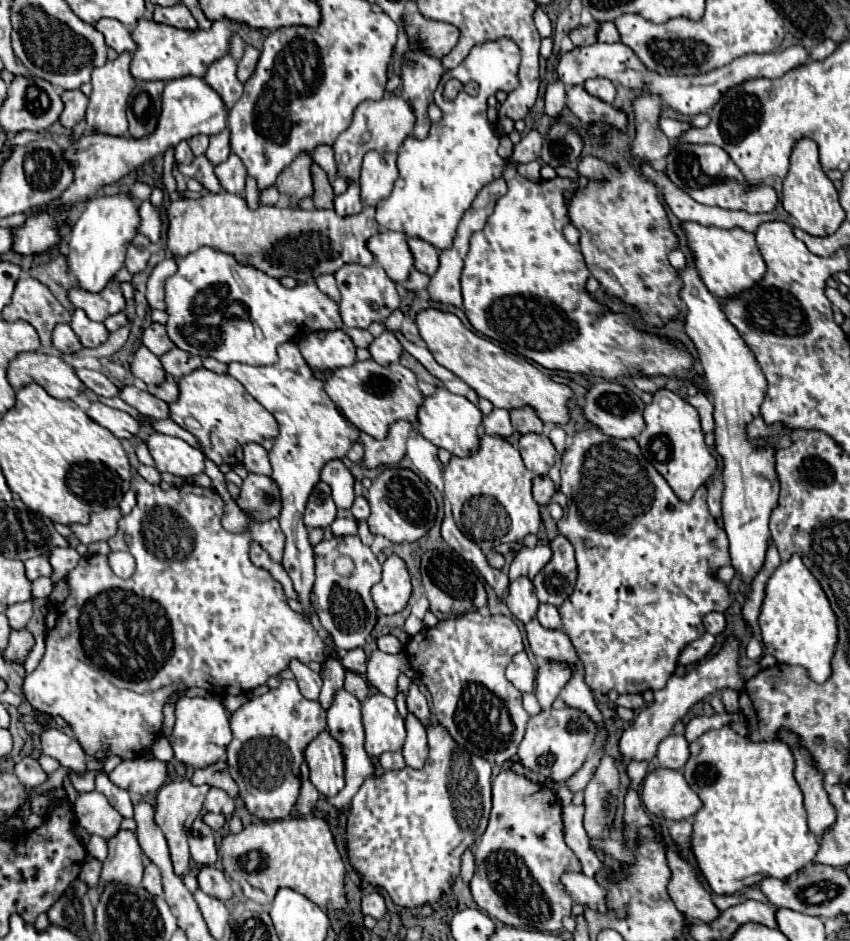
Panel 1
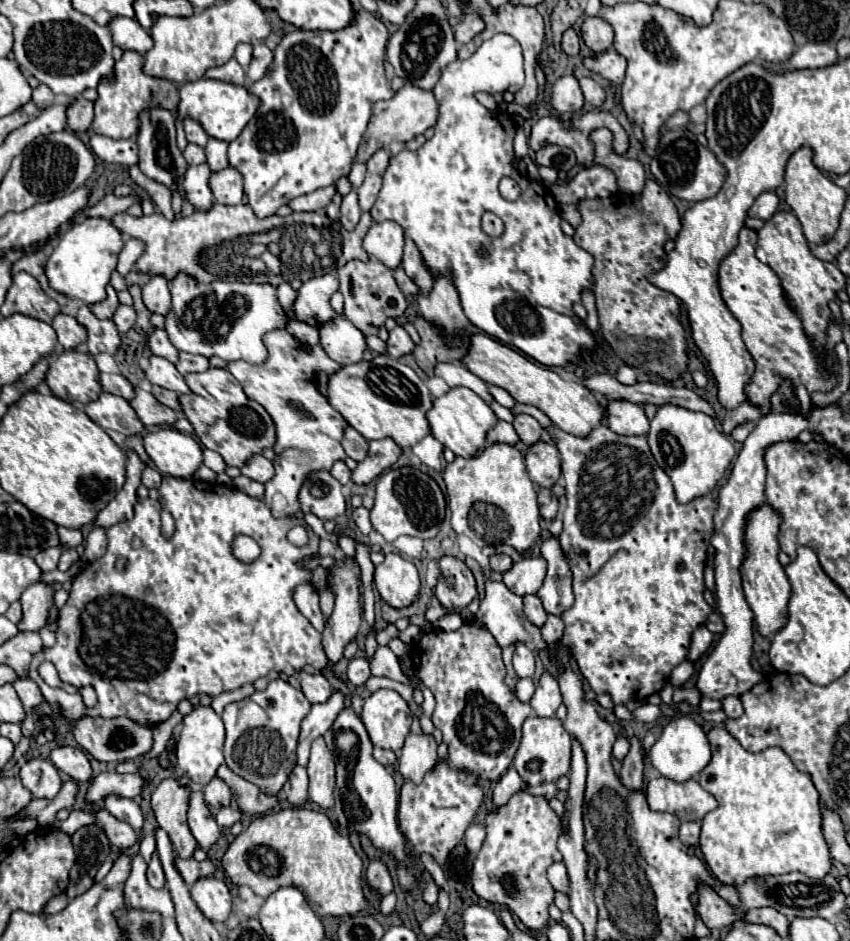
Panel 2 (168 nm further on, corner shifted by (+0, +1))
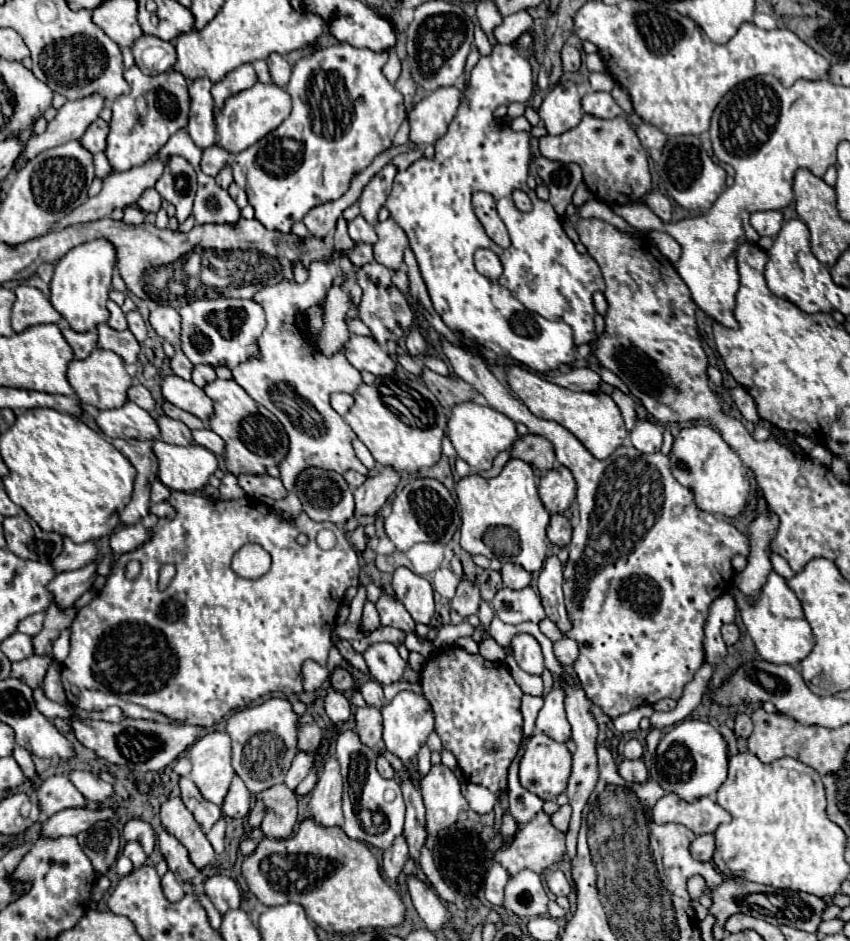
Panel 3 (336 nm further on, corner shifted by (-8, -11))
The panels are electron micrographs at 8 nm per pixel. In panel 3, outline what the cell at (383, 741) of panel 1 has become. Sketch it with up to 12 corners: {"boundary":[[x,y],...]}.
{"boundary":[[400,691],[382,707],[386,751],[414,759],[434,731],[430,703]]}

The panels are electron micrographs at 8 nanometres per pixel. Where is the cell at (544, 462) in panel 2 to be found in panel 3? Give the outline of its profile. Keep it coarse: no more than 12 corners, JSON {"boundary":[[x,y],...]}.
{"boundary":[[564,465],[540,477],[538,493],[550,513],[564,513],[576,483]]}

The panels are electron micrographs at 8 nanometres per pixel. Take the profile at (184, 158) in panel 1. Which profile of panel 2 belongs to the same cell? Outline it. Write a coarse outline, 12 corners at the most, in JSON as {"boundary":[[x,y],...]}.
{"boundary":[[188,143],[184,157],[188,165],[206,161],[204,149]]}

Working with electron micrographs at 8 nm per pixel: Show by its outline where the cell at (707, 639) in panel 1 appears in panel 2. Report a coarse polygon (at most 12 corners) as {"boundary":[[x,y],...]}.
{"boundary":[[700,625],[692,633],[688,661],[698,661],[714,635]]}

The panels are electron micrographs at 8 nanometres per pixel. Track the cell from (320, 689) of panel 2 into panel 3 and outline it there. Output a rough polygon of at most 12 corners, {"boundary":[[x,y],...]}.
{"boundary":[[330,689],[324,711],[332,723],[350,717],[350,703],[342,693]]}

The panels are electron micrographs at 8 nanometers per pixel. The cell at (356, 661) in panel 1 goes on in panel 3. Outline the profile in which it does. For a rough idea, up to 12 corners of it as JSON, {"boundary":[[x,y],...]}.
{"boundary":[[368,679],[360,693],[368,705],[382,709],[384,695],[378,681]]}

